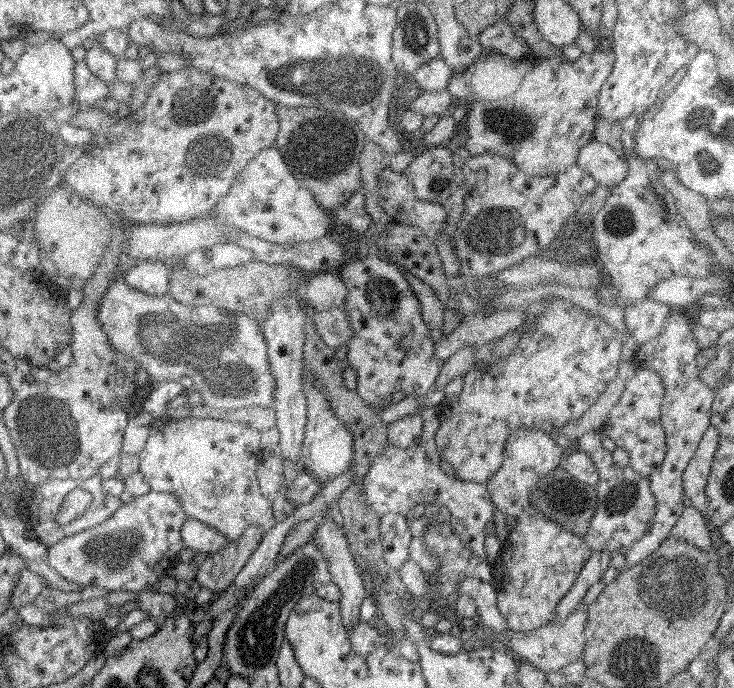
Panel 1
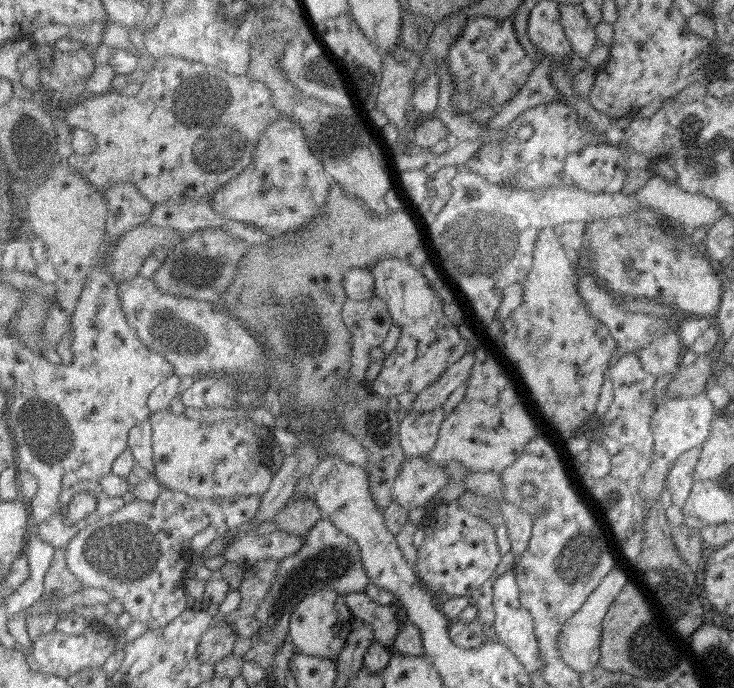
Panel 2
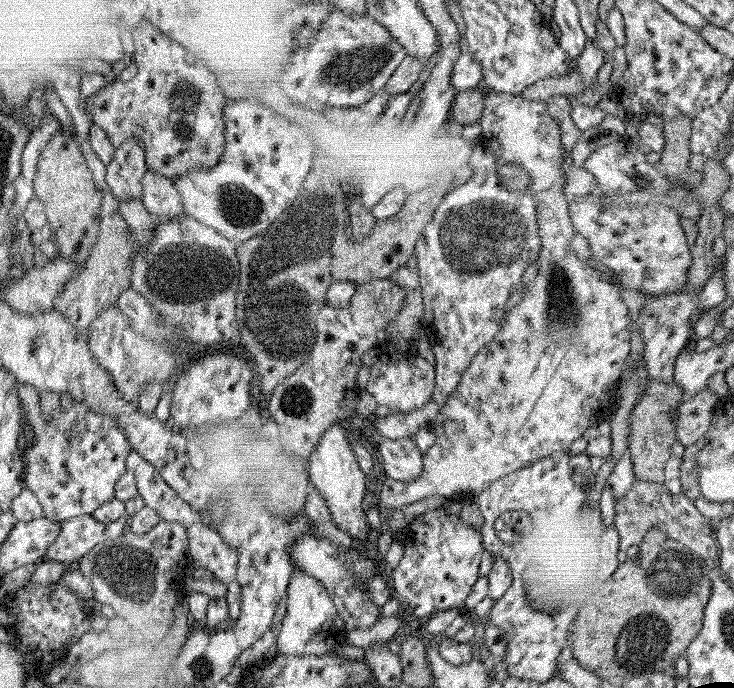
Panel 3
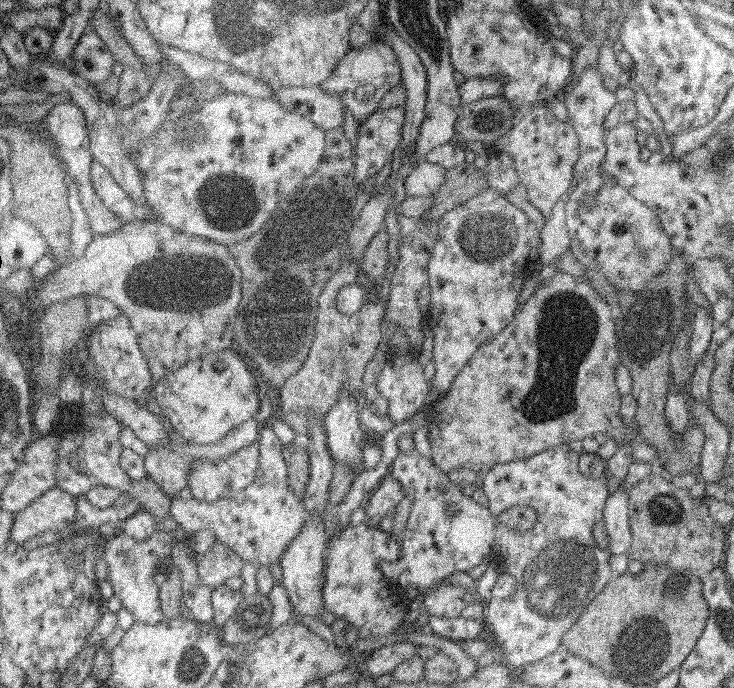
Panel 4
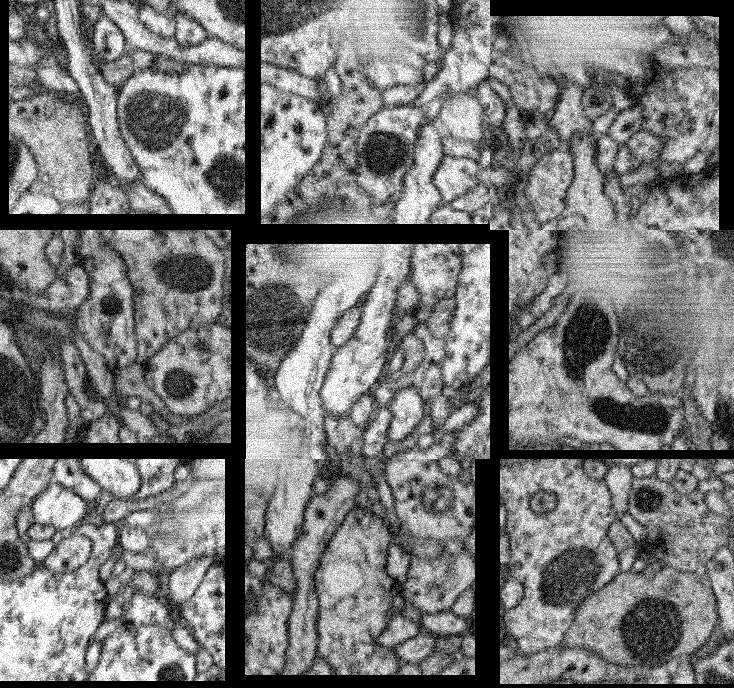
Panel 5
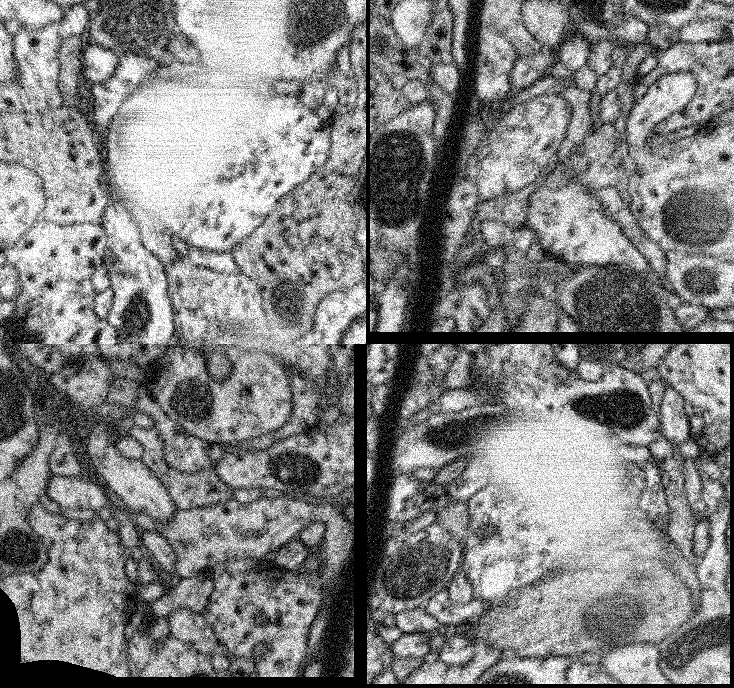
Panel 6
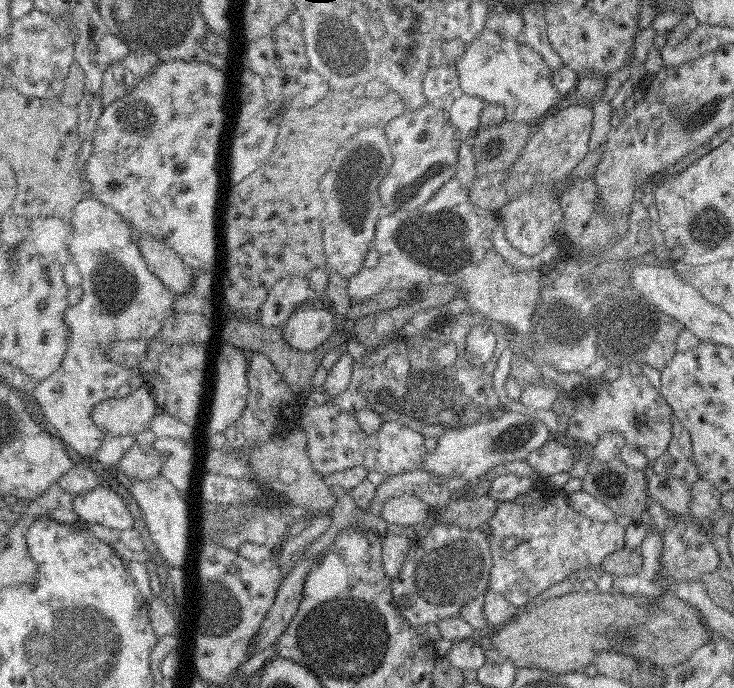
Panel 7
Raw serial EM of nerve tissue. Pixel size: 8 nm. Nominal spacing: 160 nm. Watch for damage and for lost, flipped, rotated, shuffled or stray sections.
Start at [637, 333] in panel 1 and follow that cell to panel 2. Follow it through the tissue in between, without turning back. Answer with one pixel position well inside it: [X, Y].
[664, 358]

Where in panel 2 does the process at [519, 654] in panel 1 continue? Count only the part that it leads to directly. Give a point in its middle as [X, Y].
[579, 643]

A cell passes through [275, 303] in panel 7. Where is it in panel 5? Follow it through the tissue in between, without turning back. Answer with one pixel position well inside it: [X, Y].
[299, 379]

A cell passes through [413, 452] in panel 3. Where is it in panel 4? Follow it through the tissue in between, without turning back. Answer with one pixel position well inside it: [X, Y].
[447, 533]

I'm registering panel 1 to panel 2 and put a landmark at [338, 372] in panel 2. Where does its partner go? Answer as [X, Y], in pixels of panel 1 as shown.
[325, 380]

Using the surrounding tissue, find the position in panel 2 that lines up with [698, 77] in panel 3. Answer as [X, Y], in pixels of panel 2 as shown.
[696, 68]

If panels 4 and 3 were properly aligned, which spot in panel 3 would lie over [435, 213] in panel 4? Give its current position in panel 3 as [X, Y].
[426, 208]

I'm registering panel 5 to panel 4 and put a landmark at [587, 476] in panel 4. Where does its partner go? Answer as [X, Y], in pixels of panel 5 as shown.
[592, 476]

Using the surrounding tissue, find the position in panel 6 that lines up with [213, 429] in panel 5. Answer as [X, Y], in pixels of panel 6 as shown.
[241, 458]

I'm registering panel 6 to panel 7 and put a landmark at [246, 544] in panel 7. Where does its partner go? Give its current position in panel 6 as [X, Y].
[280, 541]

